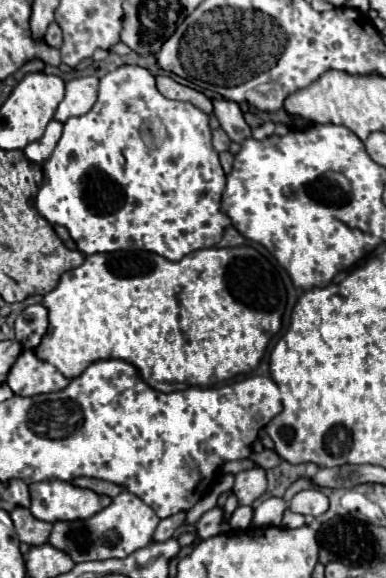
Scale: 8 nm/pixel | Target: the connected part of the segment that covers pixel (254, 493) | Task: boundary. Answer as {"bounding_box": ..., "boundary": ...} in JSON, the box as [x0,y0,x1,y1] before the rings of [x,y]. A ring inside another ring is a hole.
{"bounding_box":[233,465,267,505],"boundary":[[[255,465],[253,469],[247,469],[235,475],[233,493],[237,495],[239,505],[251,505],[257,497],[263,495],[265,489],[267,489],[267,477],[261,465]]]}

